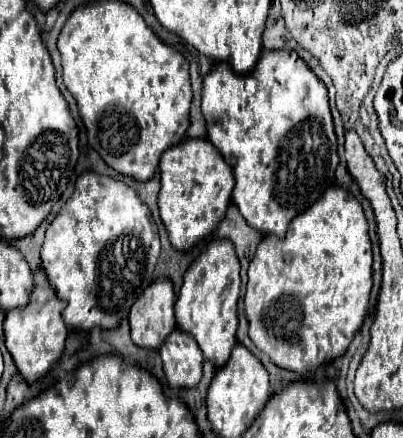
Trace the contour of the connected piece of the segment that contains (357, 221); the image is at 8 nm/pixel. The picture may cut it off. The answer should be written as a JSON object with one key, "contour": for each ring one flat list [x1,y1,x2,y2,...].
{"contour":[[333,185,319,201,289,223,285,239,265,235,259,243,255,257,249,263,245,293,249,337,277,367,295,373,315,371,319,365,341,357,349,347,355,331,363,325,371,285,371,241,367,219,359,201,347,189]]}

